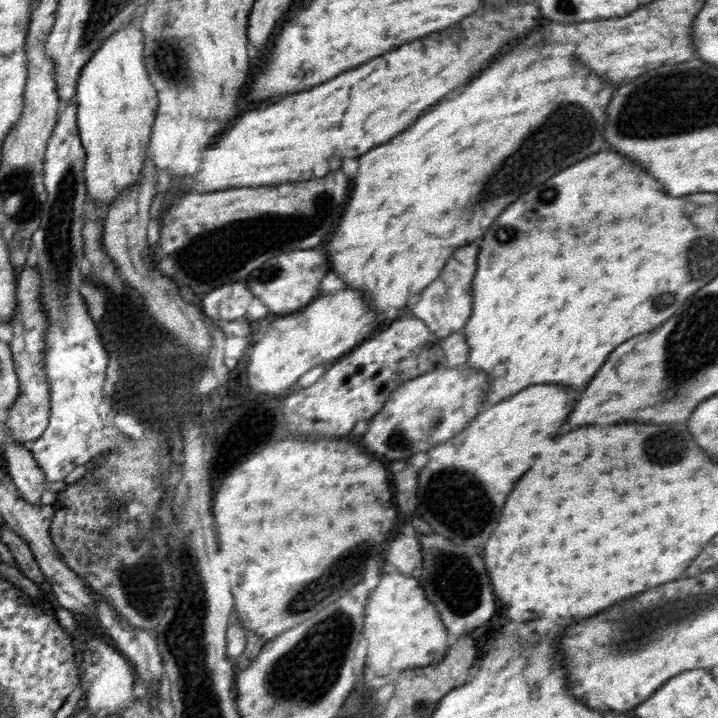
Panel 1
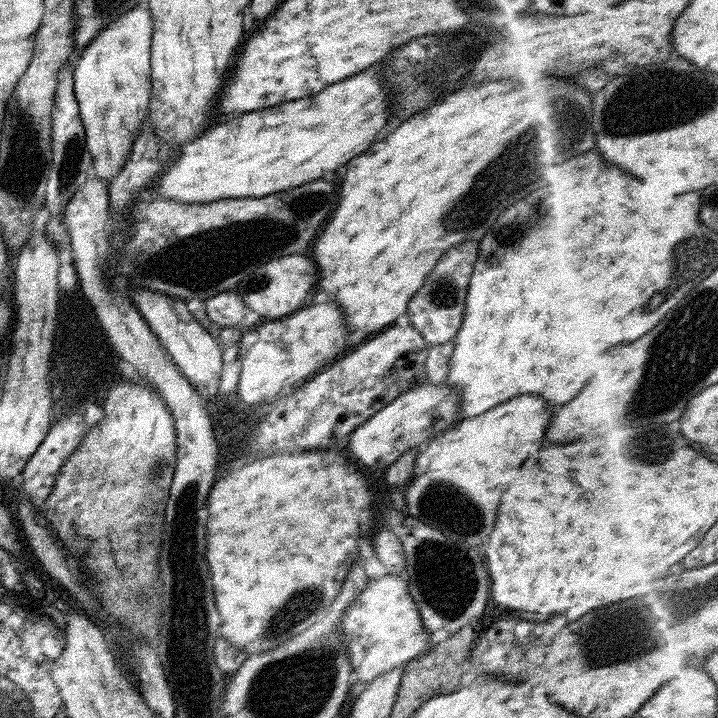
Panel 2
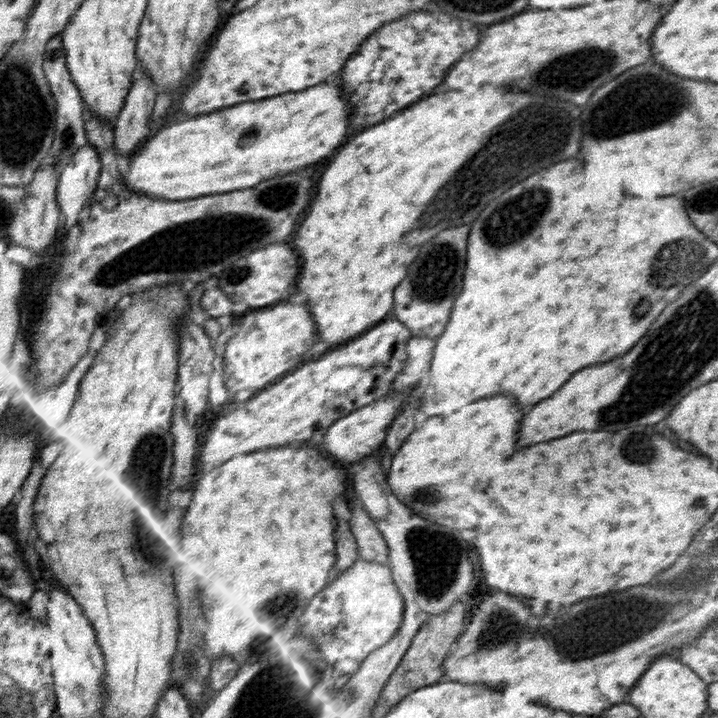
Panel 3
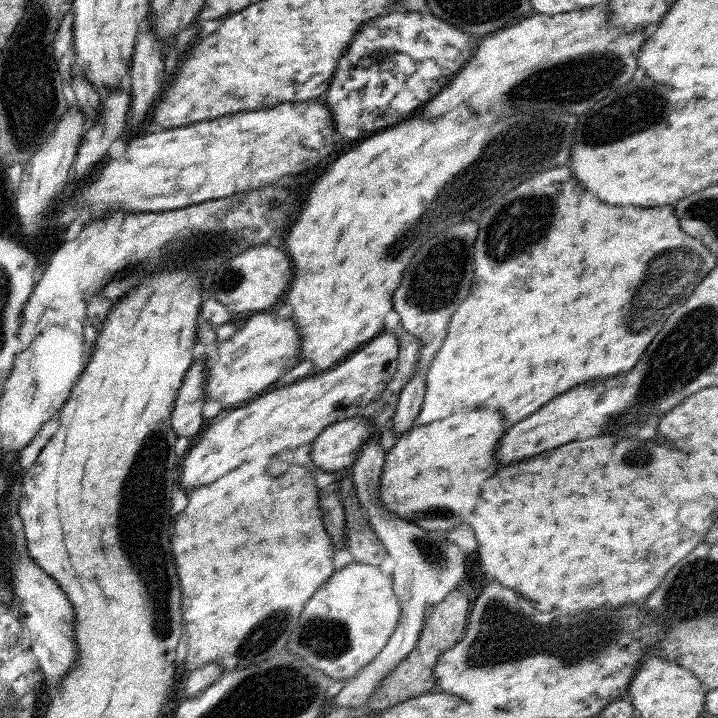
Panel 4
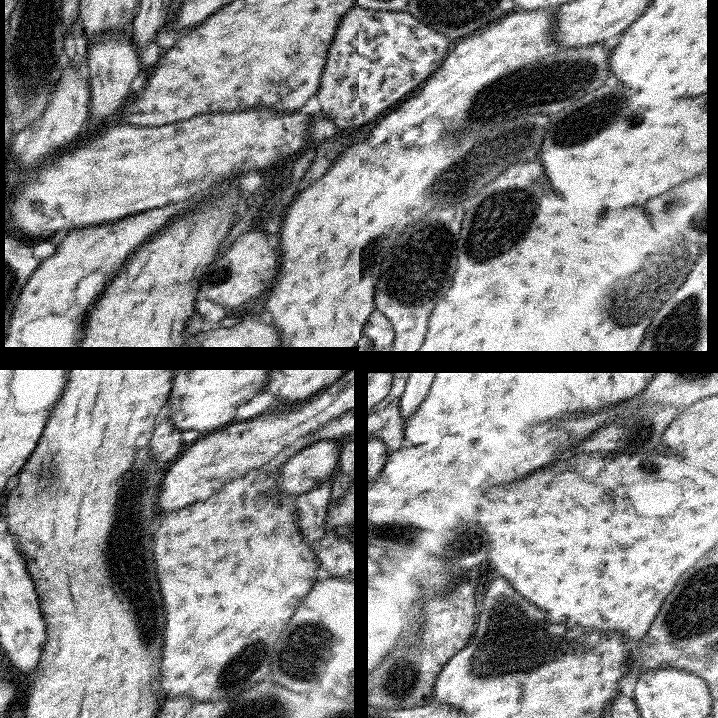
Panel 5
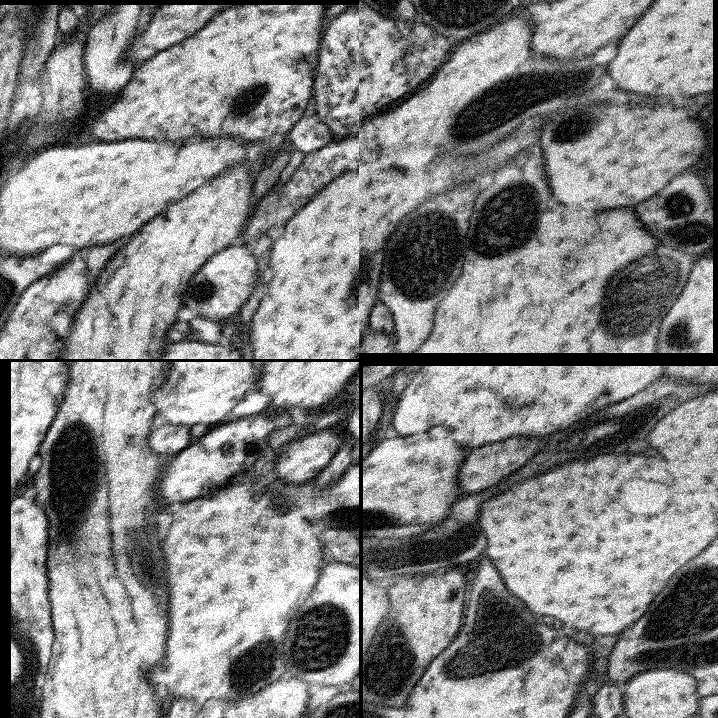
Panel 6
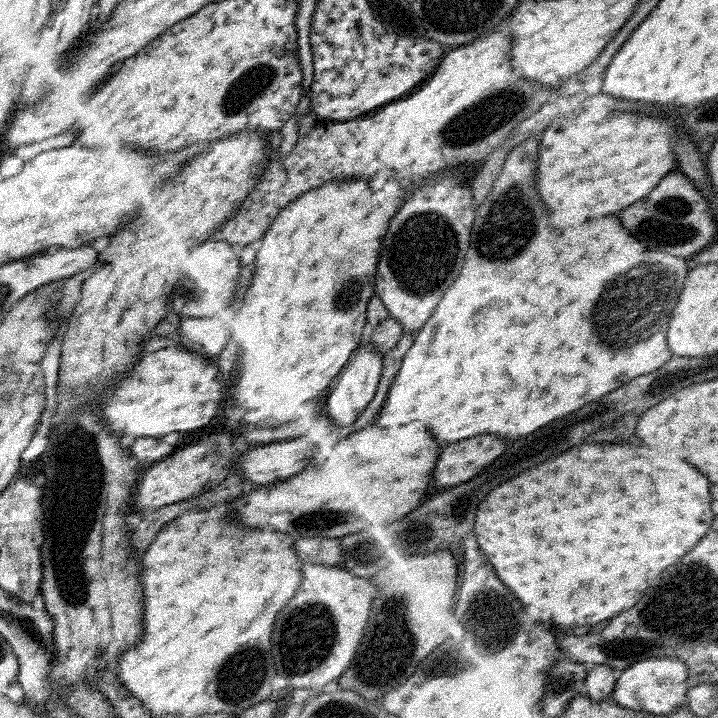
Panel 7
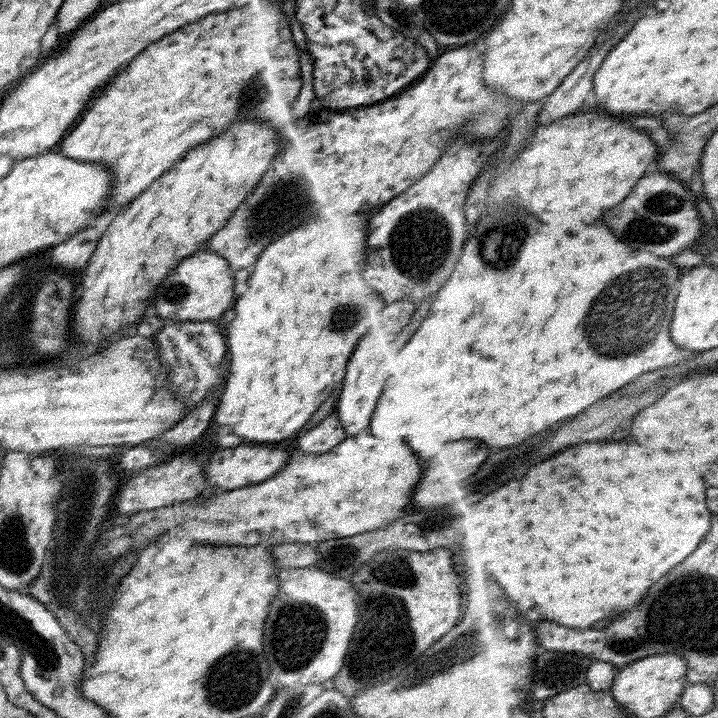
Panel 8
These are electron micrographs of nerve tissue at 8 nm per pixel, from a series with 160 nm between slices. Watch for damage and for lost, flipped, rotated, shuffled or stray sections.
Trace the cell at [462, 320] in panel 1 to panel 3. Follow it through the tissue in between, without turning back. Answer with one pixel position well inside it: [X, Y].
[424, 303]

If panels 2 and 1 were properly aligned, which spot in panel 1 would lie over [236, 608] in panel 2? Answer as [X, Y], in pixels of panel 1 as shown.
[235, 603]

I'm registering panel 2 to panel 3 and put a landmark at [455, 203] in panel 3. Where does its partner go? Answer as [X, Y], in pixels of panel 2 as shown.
[461, 213]

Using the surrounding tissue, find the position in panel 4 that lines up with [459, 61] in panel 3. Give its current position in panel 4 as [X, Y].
[464, 66]

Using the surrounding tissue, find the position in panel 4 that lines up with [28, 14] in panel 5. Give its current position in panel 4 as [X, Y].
[27, 21]

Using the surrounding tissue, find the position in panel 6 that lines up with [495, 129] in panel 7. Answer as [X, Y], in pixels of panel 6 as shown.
[492, 127]

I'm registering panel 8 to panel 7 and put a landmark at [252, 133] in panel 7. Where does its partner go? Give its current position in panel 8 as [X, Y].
[257, 143]

